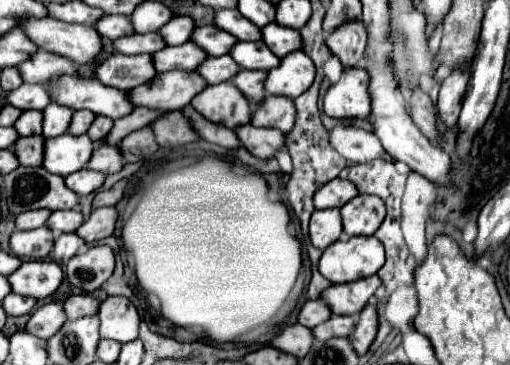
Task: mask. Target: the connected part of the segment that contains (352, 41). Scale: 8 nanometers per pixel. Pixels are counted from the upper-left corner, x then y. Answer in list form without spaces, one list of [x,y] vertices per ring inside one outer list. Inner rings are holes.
[[[363,21],[341,25],[327,37],[325,43],[331,53],[339,57],[343,67],[357,67],[357,63],[363,59],[363,51],[367,45],[367,31],[363,27]]]

